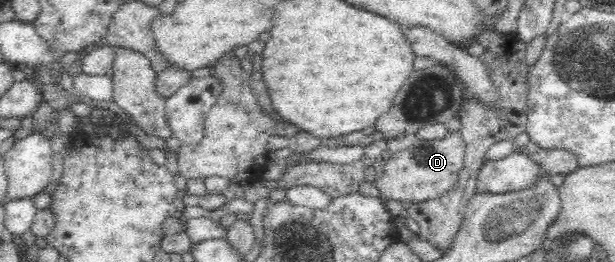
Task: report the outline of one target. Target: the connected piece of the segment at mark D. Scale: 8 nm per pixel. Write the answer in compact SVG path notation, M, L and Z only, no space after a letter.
M449 131L441 139L417 139L410 148L392 155L388 161L378 165L375 185L384 202L386 200L409 200L420 203L440 198L458 180L466 154L466 143L459 131Z

